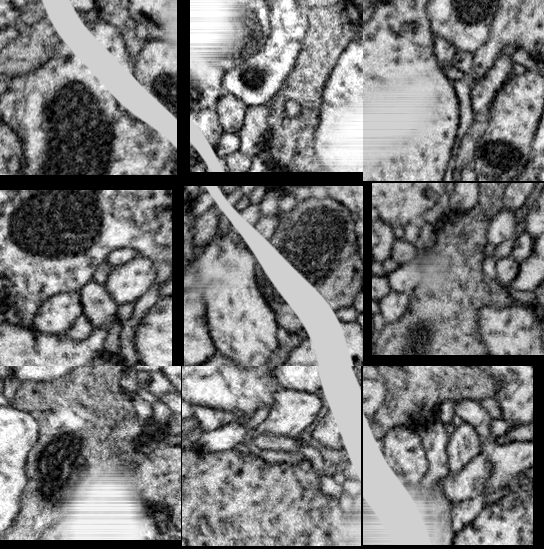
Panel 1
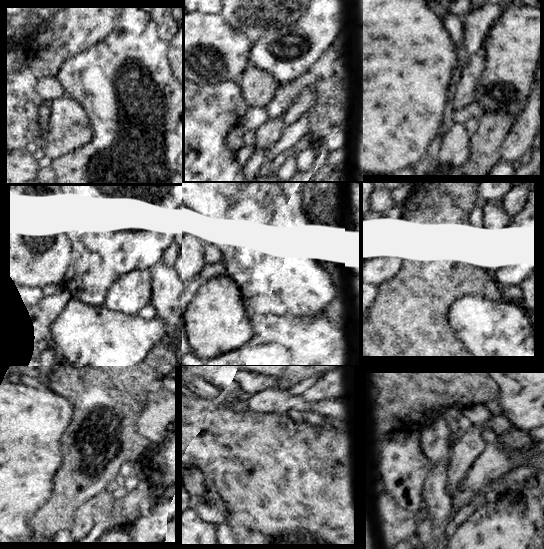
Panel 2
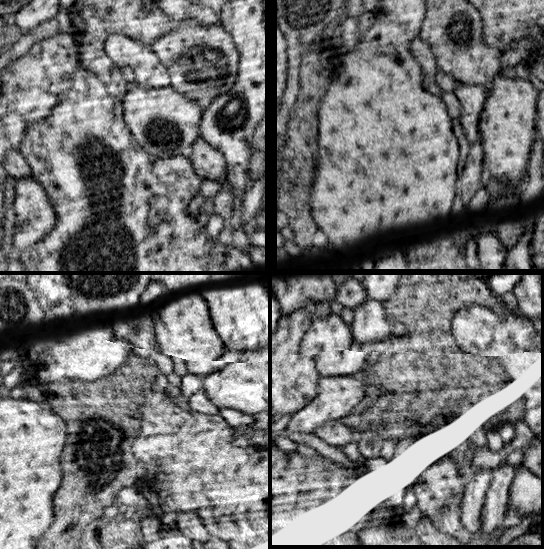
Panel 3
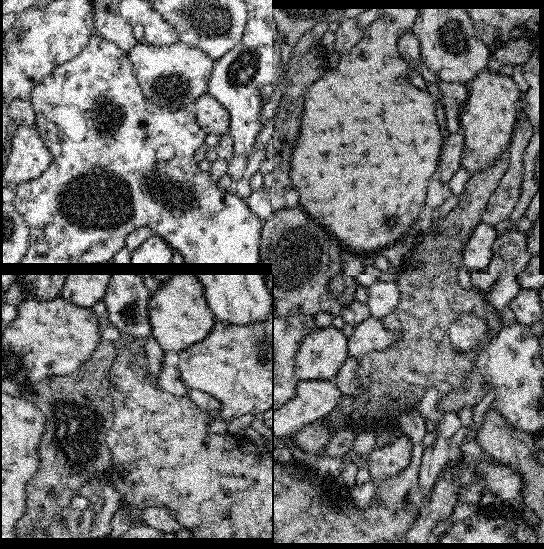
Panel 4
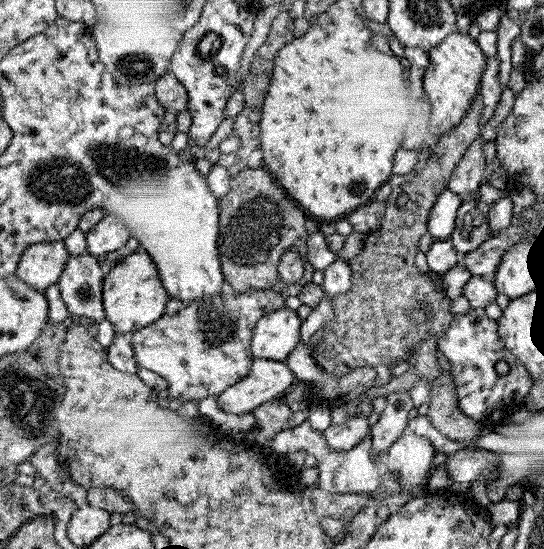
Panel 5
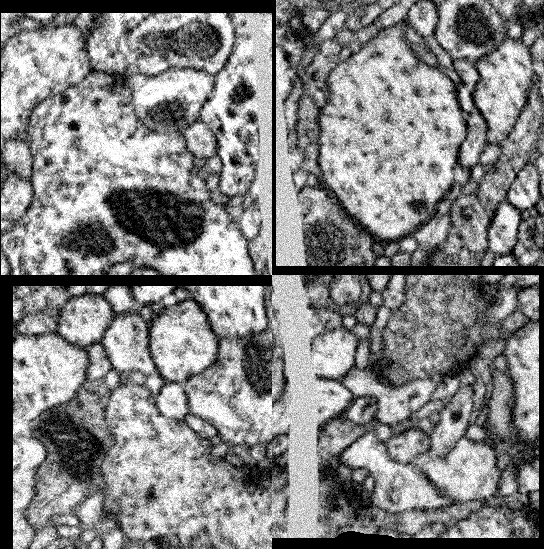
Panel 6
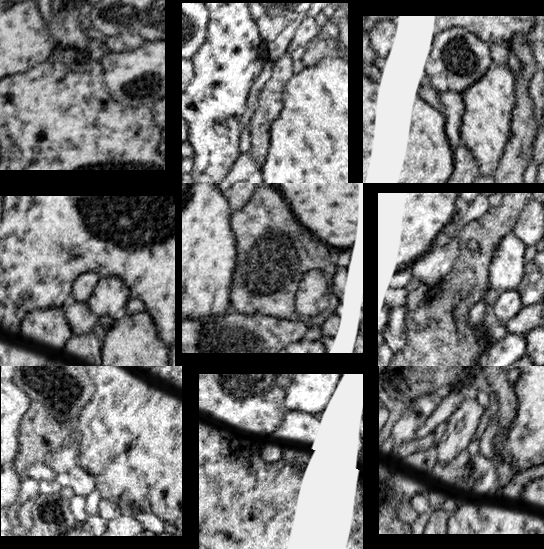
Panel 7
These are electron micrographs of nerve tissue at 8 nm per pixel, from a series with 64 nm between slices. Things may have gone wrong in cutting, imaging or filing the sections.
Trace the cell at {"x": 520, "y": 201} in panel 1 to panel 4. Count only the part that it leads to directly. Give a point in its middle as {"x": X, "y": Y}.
{"x": 502, "y": 204}

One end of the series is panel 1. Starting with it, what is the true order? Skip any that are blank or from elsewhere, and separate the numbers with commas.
1, 2, 3, 4, 5, 6, 7

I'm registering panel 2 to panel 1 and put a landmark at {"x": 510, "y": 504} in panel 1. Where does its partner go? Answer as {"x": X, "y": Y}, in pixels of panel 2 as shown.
{"x": 519, "y": 497}

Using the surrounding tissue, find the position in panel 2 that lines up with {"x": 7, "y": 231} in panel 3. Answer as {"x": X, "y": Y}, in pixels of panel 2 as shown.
{"x": 37, "y": 144}

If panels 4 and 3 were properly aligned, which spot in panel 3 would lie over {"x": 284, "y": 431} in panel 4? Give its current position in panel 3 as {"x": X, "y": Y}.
{"x": 310, "y": 430}

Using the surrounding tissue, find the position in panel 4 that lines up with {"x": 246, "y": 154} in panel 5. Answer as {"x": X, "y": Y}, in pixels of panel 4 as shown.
{"x": 278, "y": 191}

